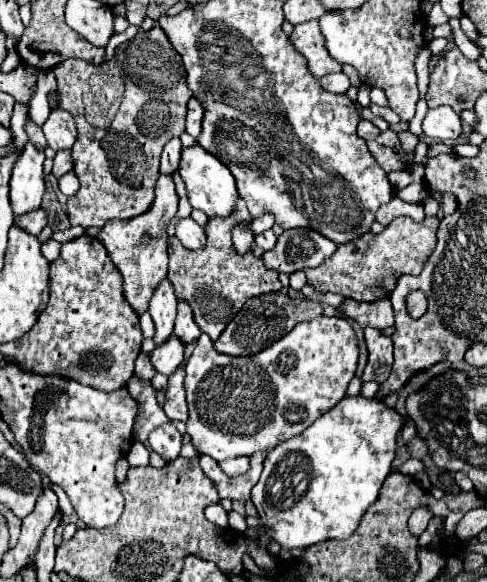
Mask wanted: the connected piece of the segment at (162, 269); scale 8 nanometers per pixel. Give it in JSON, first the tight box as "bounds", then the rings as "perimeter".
{"bounds":[98,174,178,314],"perimeter":[[[160,174],[156,182],[156,200],[148,212],[130,218],[130,220],[108,220],[98,234],[98,240],[108,250],[110,260],[122,274],[124,282],[124,300],[132,306],[136,314],[144,314],[148,310],[148,302],[160,280],[166,278],[168,270],[168,236],[166,224],[174,218],[178,208],[178,196],[174,192],[174,180],[166,174]]]}

